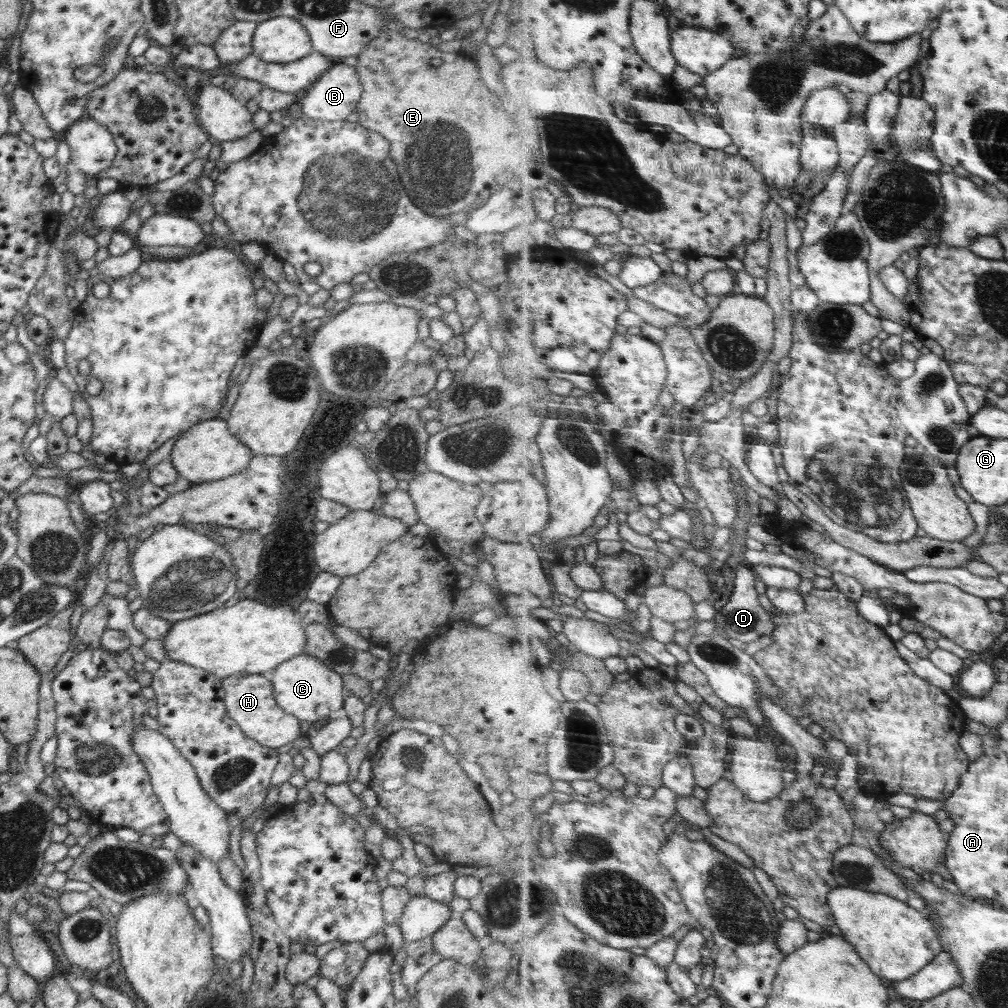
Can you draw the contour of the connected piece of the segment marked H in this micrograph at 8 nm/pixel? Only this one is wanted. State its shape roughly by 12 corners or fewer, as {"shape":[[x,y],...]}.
{"shape":[[267,676],[222,679],[227,715],[277,749],[302,736]]}

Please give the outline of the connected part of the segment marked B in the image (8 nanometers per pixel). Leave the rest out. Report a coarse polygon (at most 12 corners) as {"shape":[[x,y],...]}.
{"shape":[[338,60],[299,94],[302,114],[324,122],[356,112],[357,70]]}

